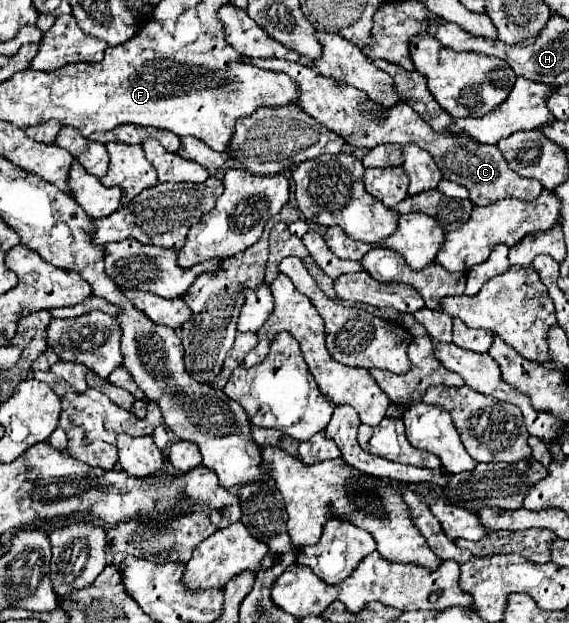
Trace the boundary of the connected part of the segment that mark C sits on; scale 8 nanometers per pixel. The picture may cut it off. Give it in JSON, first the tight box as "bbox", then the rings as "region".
{"bbox":[241,57,543,207],"region":[[[241,57],[241,59],[259,69],[269,69],[275,73],[289,75],[299,87],[297,105],[307,115],[315,117],[319,123],[327,125],[331,131],[339,133],[347,143],[359,149],[371,149],[381,143],[399,143],[399,145],[415,143],[417,147],[429,151],[433,161],[441,169],[443,177],[467,187],[469,199],[473,201],[473,205],[483,207],[483,205],[491,205],[505,197],[517,197],[517,199],[527,201],[527,199],[535,199],[543,191],[539,181],[519,177],[515,171],[511,171],[505,157],[499,153],[495,145],[481,145],[465,135],[441,135],[433,131],[407,103],[397,103],[389,109],[383,109],[381,105],[369,101],[363,91],[351,85],[345,85],[345,83],[339,83],[331,77],[323,77],[315,67],[305,67],[301,63],[291,63],[291,61],[273,59],[273,57],[271,59]]]}

